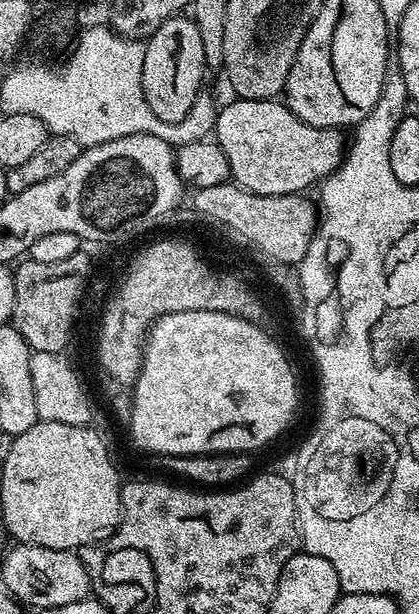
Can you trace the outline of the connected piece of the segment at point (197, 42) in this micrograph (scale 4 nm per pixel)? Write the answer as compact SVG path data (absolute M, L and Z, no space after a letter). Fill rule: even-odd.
M189 16L171 17L143 46L142 87L150 111L163 122L181 122L199 97L204 71L208 69L198 27Z

